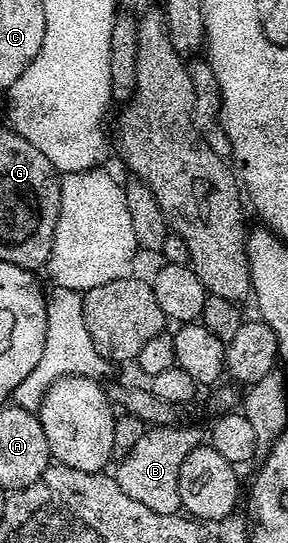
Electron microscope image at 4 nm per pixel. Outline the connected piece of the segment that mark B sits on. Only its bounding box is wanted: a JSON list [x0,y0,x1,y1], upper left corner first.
[114,423,202,515]

